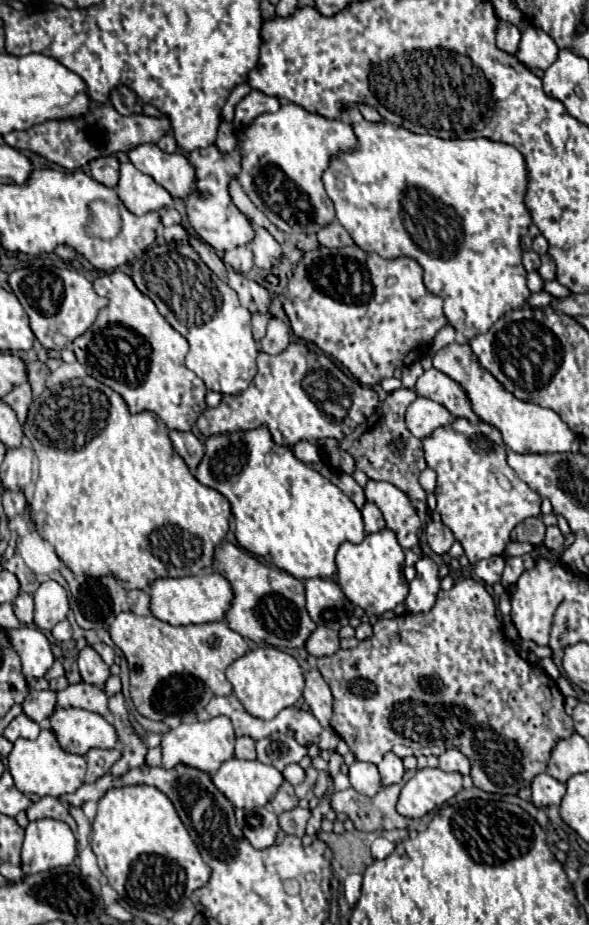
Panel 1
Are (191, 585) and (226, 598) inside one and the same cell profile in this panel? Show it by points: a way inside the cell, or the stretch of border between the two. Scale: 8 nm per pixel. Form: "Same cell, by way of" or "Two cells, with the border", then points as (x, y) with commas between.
Same cell, by way of (209, 603)

